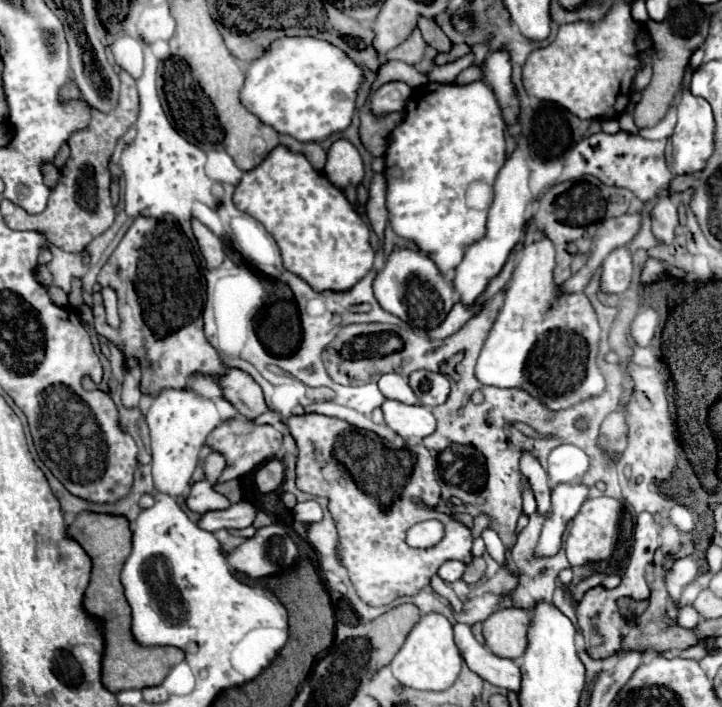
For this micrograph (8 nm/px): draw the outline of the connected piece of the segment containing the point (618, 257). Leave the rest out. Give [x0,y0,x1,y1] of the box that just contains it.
[600,247,648,295]

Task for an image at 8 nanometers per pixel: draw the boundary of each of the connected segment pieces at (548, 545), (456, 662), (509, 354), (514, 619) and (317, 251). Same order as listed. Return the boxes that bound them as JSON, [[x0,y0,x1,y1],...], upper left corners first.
[[536,481,588,557],[390,613,462,691],[476,233,604,411],[484,607,530,659],[234,145,374,291]]

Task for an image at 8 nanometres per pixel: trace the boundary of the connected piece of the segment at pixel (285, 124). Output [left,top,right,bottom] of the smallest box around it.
[242,37,362,141]

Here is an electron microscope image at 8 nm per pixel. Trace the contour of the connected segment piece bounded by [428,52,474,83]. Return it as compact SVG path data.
M469 52L458 61L441 66L435 66L428 75L429 81L435 83L453 83L458 74L472 65L473 61L474 55L472 52Z

